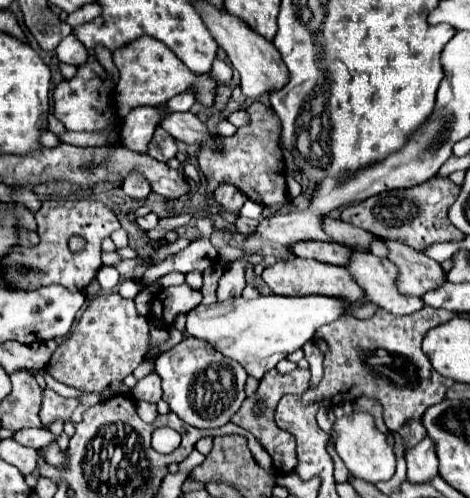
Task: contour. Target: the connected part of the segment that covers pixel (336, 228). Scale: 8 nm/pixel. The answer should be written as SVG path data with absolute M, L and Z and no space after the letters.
M325 218L323 228L325 228L325 232L331 238L335 238L335 240L347 244L347 246L363 246L363 248L369 248L371 238L375 238L371 232L367 232L363 228L355 228L351 224L343 222L343 220L333 220L333 218Z

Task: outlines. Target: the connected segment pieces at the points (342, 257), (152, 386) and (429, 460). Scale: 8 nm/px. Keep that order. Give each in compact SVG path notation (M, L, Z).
M299 242L293 246L293 254L299 258L313 258L335 266L347 266L351 260L351 250L347 246L325 242Z
M153 372L149 376L145 376L143 380L137 382L137 386L133 388L133 394L137 400L145 400L145 402L151 402L151 404L157 404L161 400L161 380L159 376Z
M425 436L423 442L415 444L415 448L407 450L407 480L411 482L429 482L433 476L437 476L437 456L435 456L435 444L431 444L431 438Z

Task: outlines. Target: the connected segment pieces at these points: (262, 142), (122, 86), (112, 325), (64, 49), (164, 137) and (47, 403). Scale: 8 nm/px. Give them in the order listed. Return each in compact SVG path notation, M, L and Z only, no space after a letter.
M253 102L247 108L251 116L251 124L237 130L231 138L221 138L221 144L225 146L223 152L213 152L211 148L201 148L199 152L199 166L207 176L207 188L213 192L219 184L227 182L237 186L249 200L267 206L267 208L291 208L289 196L287 196L287 182L285 182L285 160L277 146L279 132L281 132L281 120L275 116L273 110L269 110L261 102Z
M141 36L139 40L131 42L123 50L117 50L113 54L113 62L119 70L119 87L115 88L116 108L118 115L123 118L129 112L129 108L163 106L167 104L167 100L171 100L179 92L185 92L189 88L203 88L203 102L199 104L205 108L213 108L217 80L211 74L199 76L191 72L163 42L155 38Z
M117 292L97 294L85 308L71 336L57 346L47 366L47 374L57 382L81 392L103 392L113 380L129 376L145 358L149 346L149 320L139 316L135 302Z
M69 34L67 38L63 38L63 40L59 42L55 54L57 54L57 60L59 60L59 62L73 64L73 66L83 64L85 58L87 58L87 50L85 50L85 46L83 46L73 34Z
M159 128L159 130L155 132L151 144L149 144L149 156L155 158L155 160L159 160L159 162L167 162L167 160L175 158L177 152L179 152L179 150L177 150L175 140L173 140L163 128Z
M45 390L43 394L43 406L41 406L41 420L45 426L49 426L53 420L69 420L73 410L77 408L79 400L77 398L63 398L53 390Z

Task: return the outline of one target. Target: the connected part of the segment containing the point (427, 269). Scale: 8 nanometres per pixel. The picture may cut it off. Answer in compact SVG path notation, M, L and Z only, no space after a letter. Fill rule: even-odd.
M383 240L389 246L389 258L399 268L397 286L407 296L423 296L423 292L445 284L445 272L439 262L427 258L423 252L413 250L401 242Z

